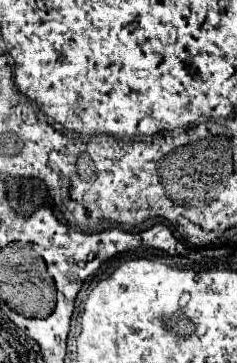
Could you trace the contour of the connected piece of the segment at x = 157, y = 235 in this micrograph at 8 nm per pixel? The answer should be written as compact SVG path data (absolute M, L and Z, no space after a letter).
M154 224L152 228L140 232L140 244L152 246L152 248L158 248L158 250L164 250L168 254L176 254L178 240L174 238L174 234L172 234L172 230L168 226Z

